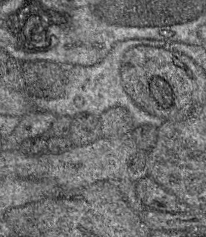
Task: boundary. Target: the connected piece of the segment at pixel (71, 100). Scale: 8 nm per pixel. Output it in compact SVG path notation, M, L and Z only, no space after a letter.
M134 38L117 42L106 57L90 66L73 65L67 68L67 84L62 96L56 98L33 98L34 110L48 111L58 116L69 116L87 113L97 117L113 107L123 107L131 115L134 123L134 129L141 125L153 125L160 127L166 120L152 114L149 114L139 107L125 91L120 74L121 62L126 51L138 45L149 45L165 48L165 44L176 41L165 41L147 38Z

